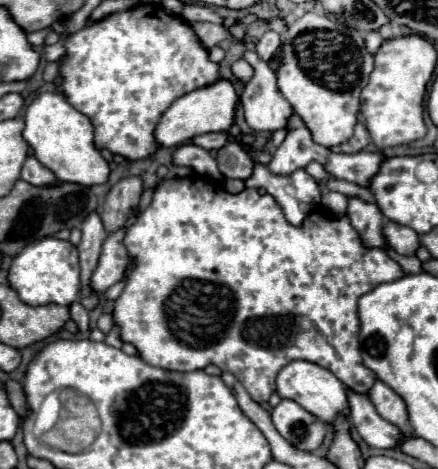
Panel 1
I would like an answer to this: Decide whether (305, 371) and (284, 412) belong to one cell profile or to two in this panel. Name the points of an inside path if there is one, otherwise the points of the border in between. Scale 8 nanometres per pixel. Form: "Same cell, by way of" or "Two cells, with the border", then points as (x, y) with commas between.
Two cells, with the border (283, 399), (295, 400), (302, 408), (307, 409), (316, 418), (323, 420), (329, 427)

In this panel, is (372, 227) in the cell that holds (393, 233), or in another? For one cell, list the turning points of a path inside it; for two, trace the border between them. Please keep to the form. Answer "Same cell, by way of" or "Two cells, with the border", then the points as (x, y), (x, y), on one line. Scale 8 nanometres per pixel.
Two cells, with the border (384, 220), (382, 236), (384, 236), (384, 240), (387, 244), (387, 247)

